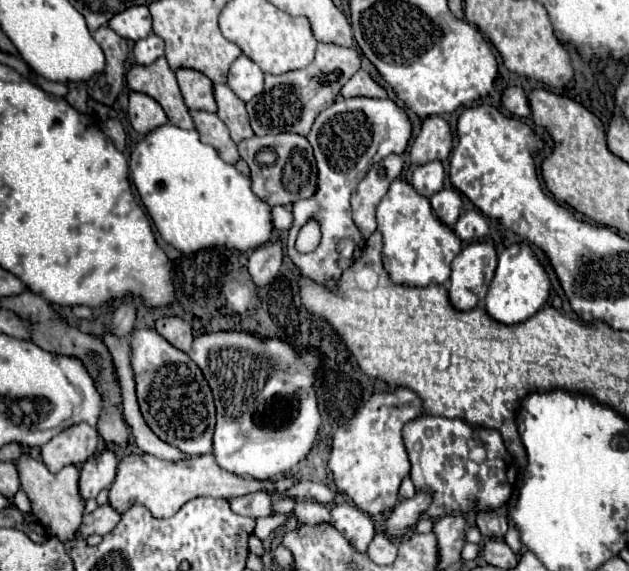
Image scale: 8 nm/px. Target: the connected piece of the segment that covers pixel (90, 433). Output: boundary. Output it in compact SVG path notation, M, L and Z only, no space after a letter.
M88 423L72 425L40 447L44 465L58 473L66 465L82 465L98 447L98 431Z

